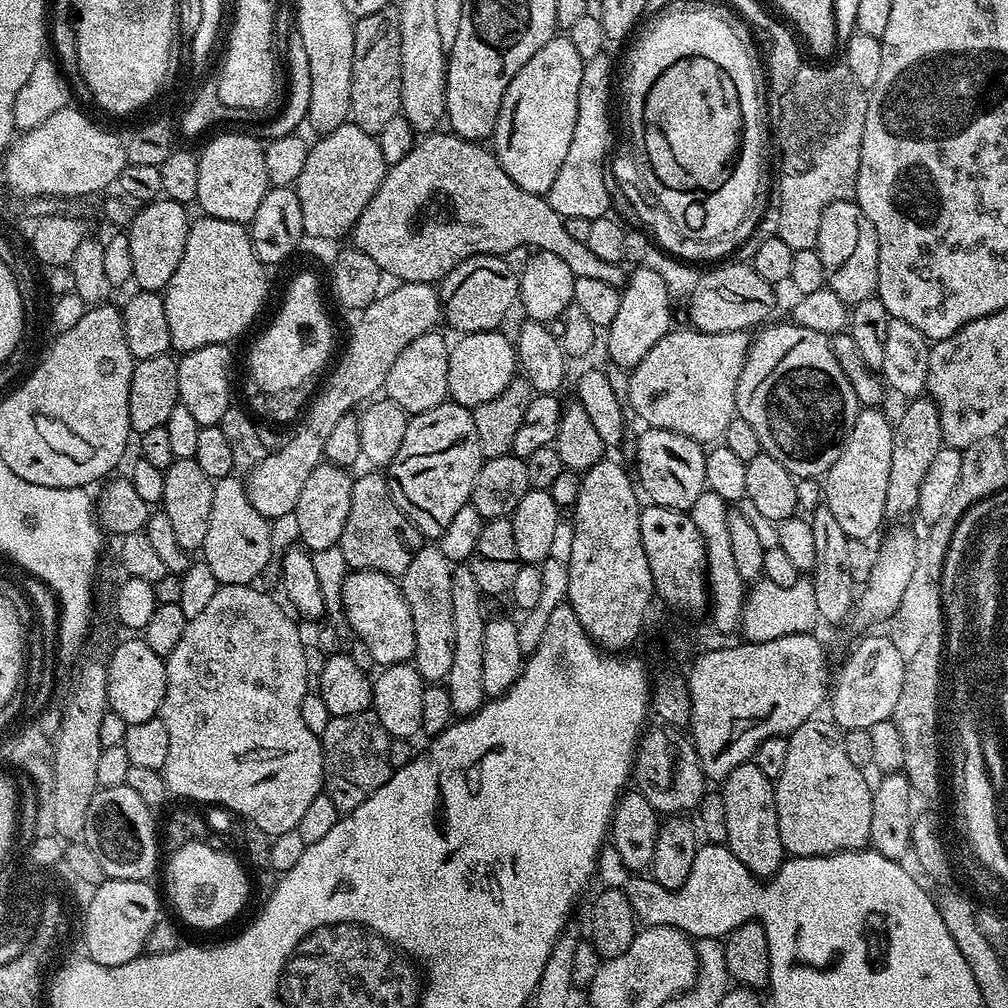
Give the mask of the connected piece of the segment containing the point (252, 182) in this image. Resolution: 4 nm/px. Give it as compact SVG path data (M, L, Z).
M240 132L216 136L198 152L198 194L196 204L206 216L251 225L258 205L266 198L270 185L266 174L264 144Z

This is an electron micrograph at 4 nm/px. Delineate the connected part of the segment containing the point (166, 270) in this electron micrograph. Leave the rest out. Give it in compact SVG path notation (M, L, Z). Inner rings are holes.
M161 198L143 205L139 211L133 215L126 228L134 265L131 283L145 292L163 293L170 278L174 278L174 270L178 270L178 262L182 262L182 254L186 250L189 209L173 200Z

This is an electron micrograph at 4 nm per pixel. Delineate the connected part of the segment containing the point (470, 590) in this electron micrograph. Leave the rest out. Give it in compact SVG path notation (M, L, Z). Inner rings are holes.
M460 562L452 570L452 605L454 606L454 662L446 687L450 694L450 706L457 717L473 716L486 702L482 686L482 638L486 634L485 597L478 581L468 569L467 563Z

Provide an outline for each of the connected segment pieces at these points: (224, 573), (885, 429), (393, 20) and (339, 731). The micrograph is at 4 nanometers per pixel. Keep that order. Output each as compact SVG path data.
M239 475L223 476L214 483L214 503L210 505L210 530L202 549L203 563L214 570L217 585L252 584L272 560L274 549L270 542L270 522L254 510L245 481Z
M876 406L861 407L838 462L828 468L822 480L823 503L842 530L846 530L849 540L871 541L872 535L886 524L886 481L890 479L893 421L887 420L880 411Z
M389 6L382 10L374 10L374 14L359 17L354 23L354 66L350 78L350 120L358 125L366 134L379 137L382 126L390 122L390 118L401 115L400 87L402 86L402 30L400 29L399 7Z
M371 711L332 716L319 738L324 751L322 792L342 814L362 806L370 794L377 792L391 778L394 769L388 753L390 737L380 719Z

